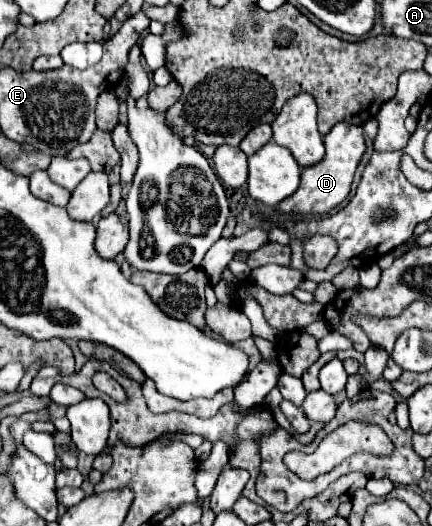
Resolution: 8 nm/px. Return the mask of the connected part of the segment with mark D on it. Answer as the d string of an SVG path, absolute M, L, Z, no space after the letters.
M341 121L341 125L335 125L325 135L325 149L327 149L327 153L319 163L303 169L301 185L299 185L297 193L293 193L291 197L287 197L285 201L279 203L279 209L283 213L323 215L323 213L329 213L331 209L335 209L349 195L353 175L357 171L357 165L359 165L363 153L365 153L363 127L361 125L345 125L345 121Z

